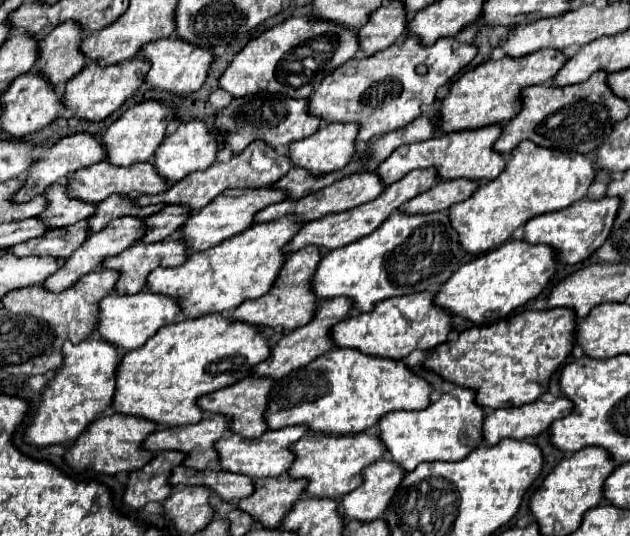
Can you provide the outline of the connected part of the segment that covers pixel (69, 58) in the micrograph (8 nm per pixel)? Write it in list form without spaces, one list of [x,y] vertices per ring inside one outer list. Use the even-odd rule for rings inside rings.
[[[63,22],[41,40],[41,58],[35,70],[43,72],[55,88],[63,88],[89,62],[81,52],[81,40],[81,26]]]

